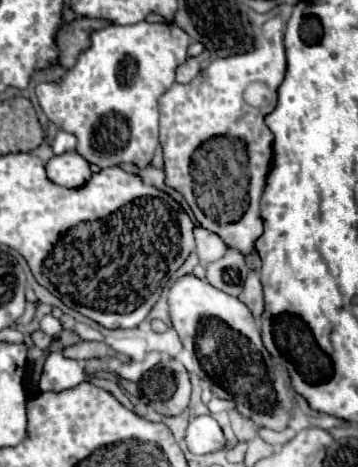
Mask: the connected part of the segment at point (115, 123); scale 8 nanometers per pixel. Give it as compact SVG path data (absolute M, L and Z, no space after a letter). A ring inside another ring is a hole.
M137 22L131 26L105 26L101 30L95 30L89 36L89 48L79 52L73 68L69 68L61 80L39 82L35 86L39 106L59 130L71 132L77 138L75 152L79 152L89 164L95 164L99 168L111 168L131 162L145 168L153 160L155 148L159 144L157 100L173 86L177 66L187 60L189 42L189 34L173 22Z

